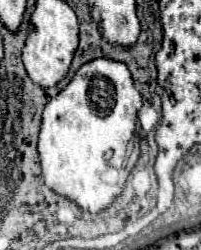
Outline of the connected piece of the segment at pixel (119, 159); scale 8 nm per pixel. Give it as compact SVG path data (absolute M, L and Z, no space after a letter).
M94 59L82 65L70 85L48 101L42 117L42 129L38 139L38 153L42 165L42 179L54 193L70 199L82 211L92 215L108 209L122 193L126 177L140 157L140 145L136 135L136 111L142 107L142 97L132 83L132 75L124 63L110 59Z

